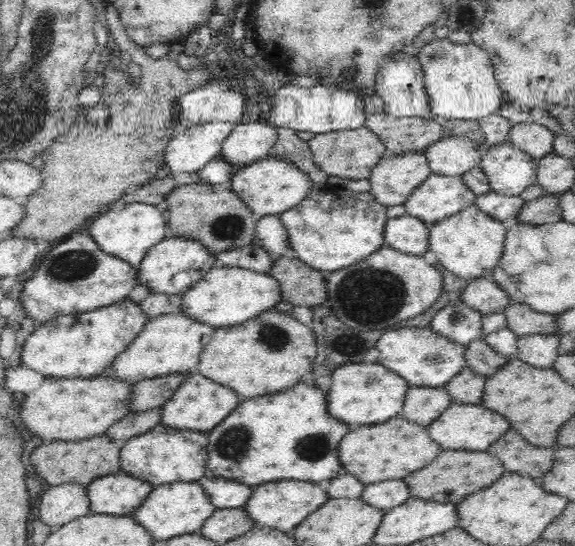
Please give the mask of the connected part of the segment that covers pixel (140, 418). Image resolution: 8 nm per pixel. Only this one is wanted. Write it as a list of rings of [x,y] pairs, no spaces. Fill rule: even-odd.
[[[164,404],[148,408],[148,410],[130,411],[124,418],[113,424],[106,433],[114,440],[126,442],[128,439],[145,433],[162,423],[163,406]]]

